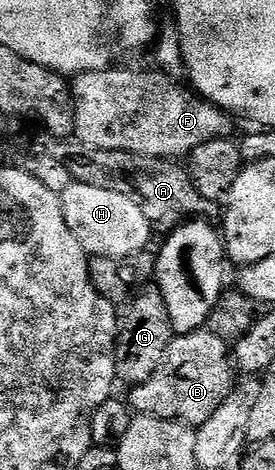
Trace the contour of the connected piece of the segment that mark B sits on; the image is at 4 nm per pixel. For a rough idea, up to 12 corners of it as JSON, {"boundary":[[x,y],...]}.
{"boundary":[[172,340],[136,414],[204,425],[237,384],[228,342]]}

